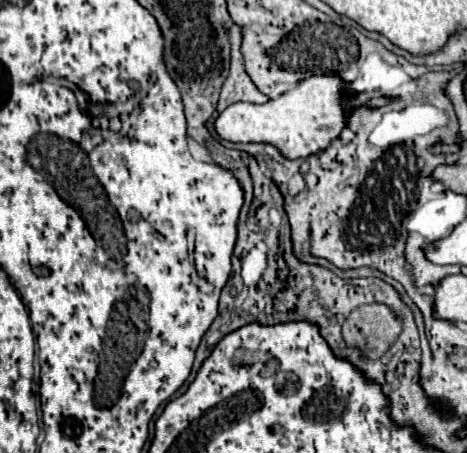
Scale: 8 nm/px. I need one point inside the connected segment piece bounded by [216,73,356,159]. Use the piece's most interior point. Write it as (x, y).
(305, 120)

